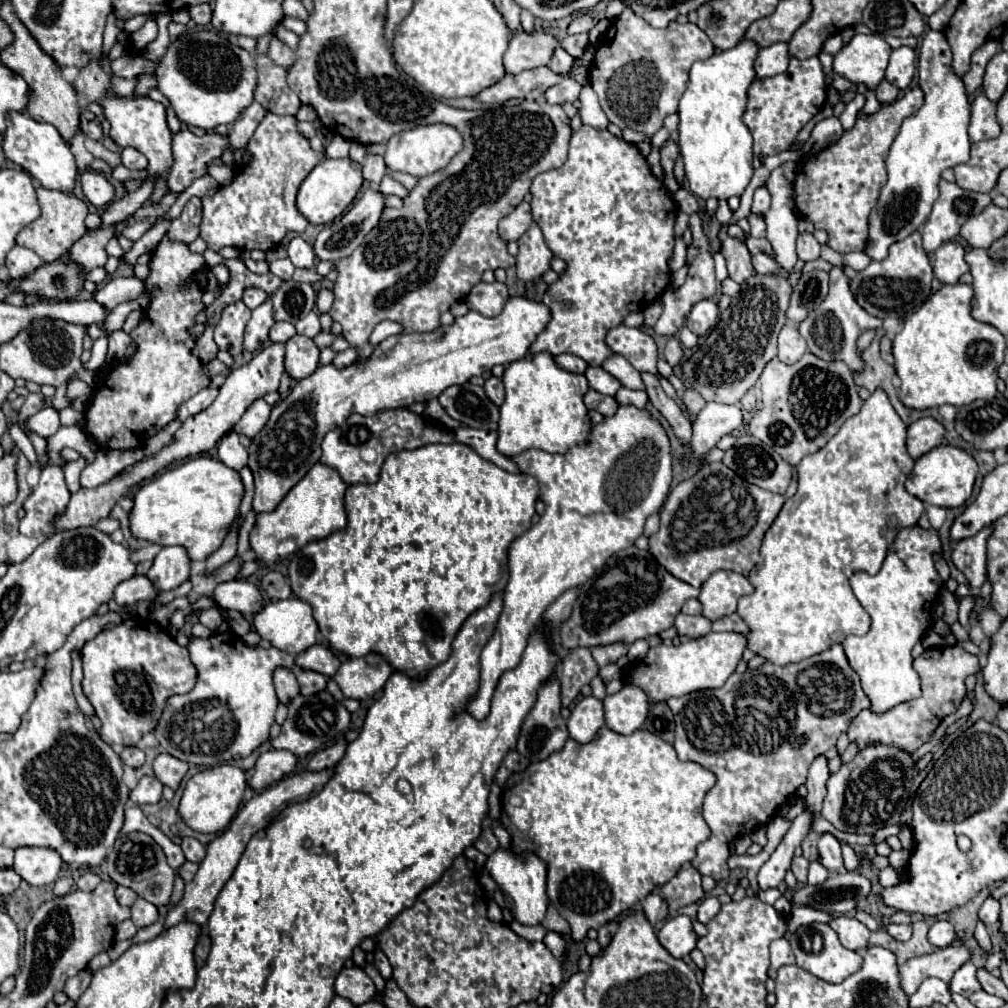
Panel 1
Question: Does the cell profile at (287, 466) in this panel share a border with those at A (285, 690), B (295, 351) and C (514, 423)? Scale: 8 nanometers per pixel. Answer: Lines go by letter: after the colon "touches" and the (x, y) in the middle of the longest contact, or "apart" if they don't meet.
A: apart
B: touches (307, 375)
C: touches (516, 360)

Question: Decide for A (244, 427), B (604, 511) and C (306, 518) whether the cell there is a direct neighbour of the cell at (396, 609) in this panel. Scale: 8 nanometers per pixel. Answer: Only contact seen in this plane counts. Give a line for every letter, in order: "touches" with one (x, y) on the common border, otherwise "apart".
A: apart
B: touches (507, 556)
C: touches (329, 534)

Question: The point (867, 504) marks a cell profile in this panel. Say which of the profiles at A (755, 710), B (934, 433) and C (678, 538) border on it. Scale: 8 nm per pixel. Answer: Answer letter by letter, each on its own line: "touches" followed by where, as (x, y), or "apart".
A: touches (804, 659)
B: touches (906, 445)
C: touches (763, 536)

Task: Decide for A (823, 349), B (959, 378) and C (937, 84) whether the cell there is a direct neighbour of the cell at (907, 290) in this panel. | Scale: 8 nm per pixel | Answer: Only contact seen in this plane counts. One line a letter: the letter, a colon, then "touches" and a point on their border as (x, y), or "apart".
A: touches (860, 304)
B: touches (917, 308)
C: touches (892, 244)

